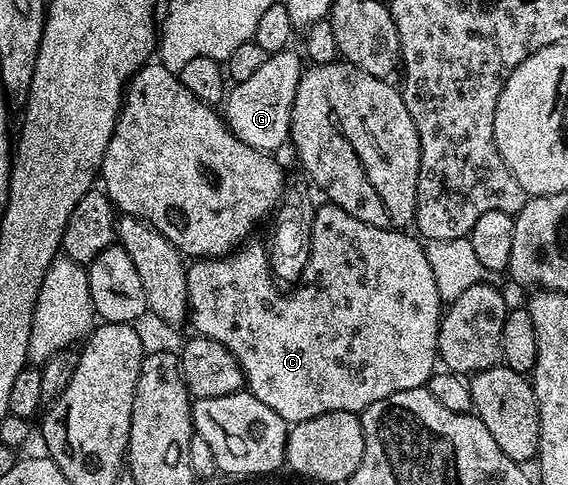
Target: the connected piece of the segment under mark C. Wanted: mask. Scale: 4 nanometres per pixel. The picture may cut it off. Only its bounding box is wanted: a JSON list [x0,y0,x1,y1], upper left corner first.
[186,203,442,423]

